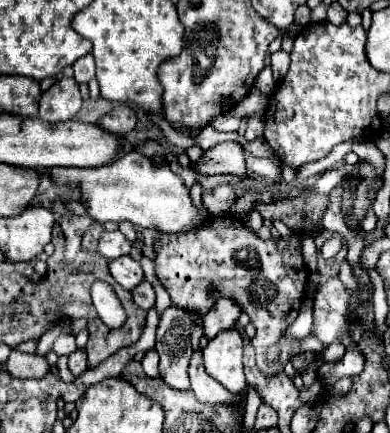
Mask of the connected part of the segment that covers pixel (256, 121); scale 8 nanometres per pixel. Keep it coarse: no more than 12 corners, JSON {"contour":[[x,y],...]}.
{"contour":[[254,115],[244,137],[251,141],[263,136],[264,117]]}

